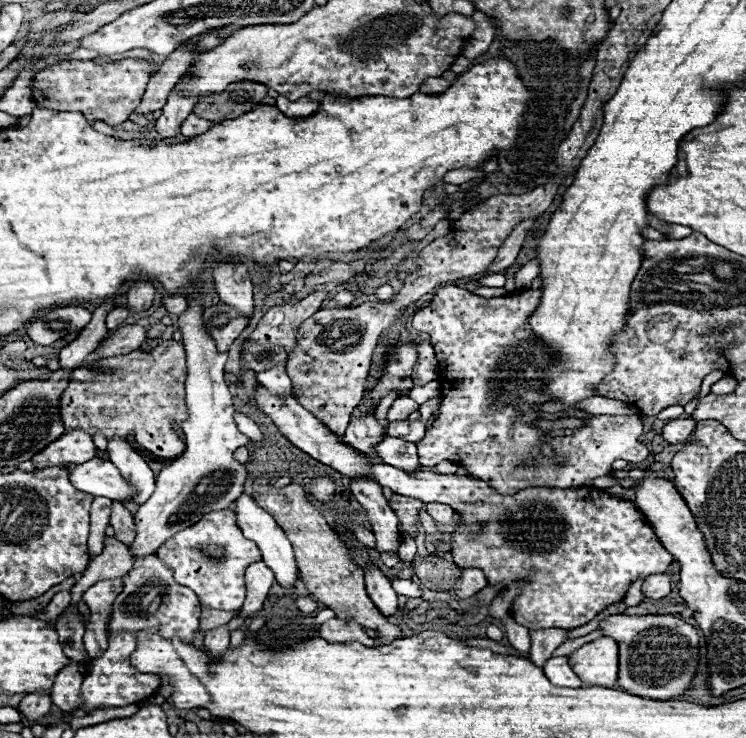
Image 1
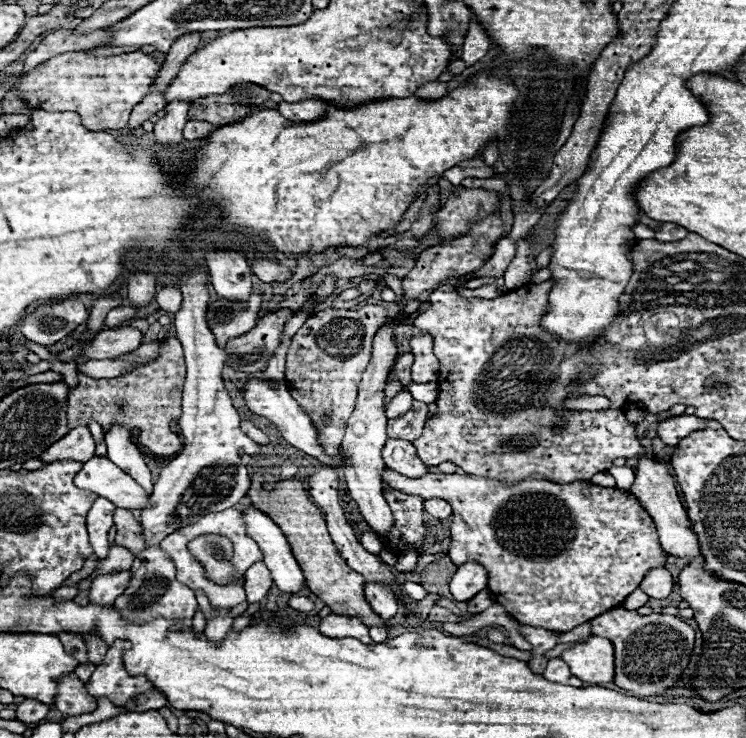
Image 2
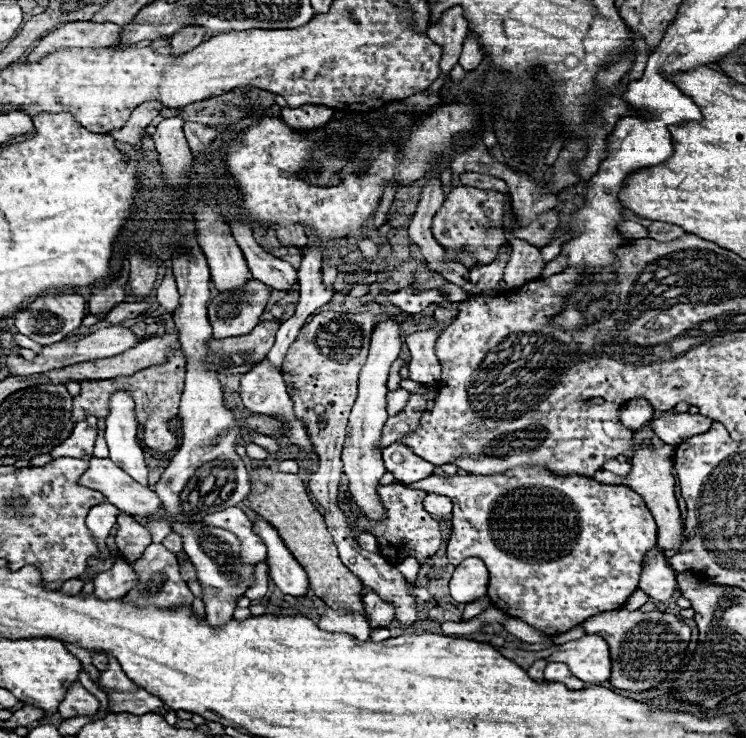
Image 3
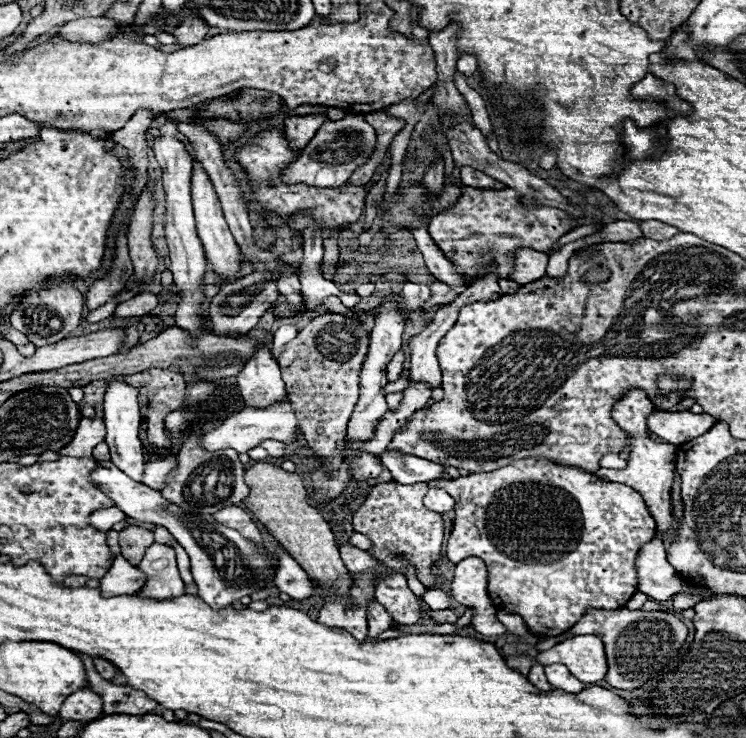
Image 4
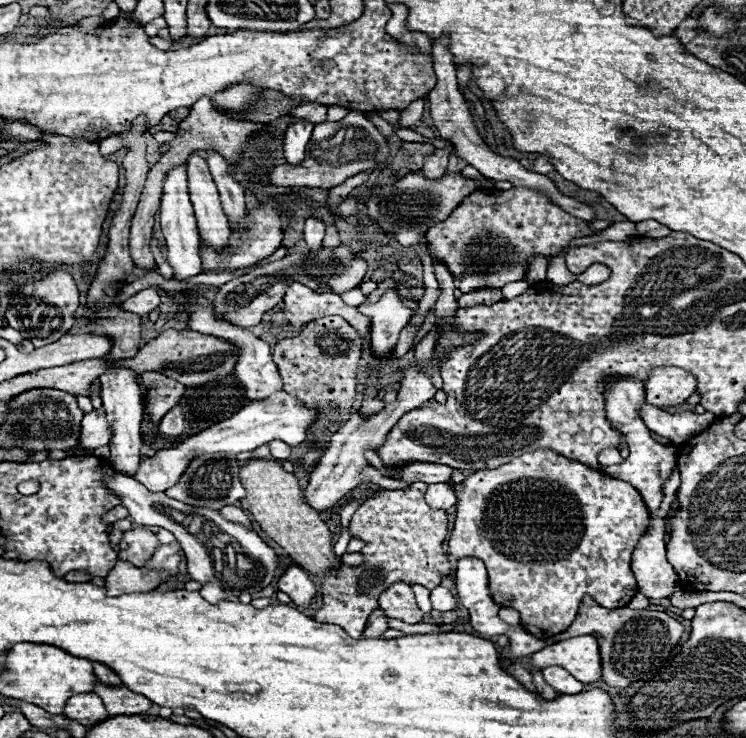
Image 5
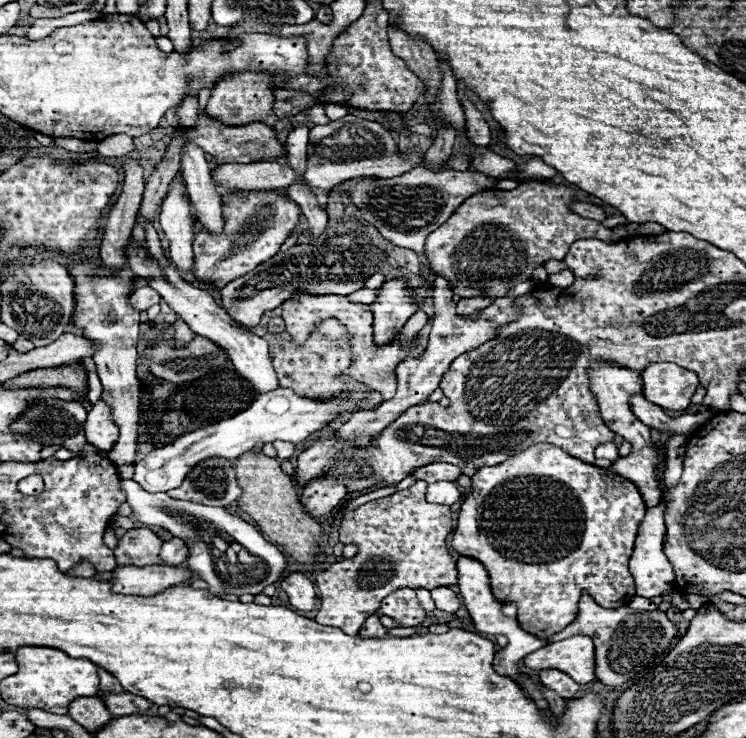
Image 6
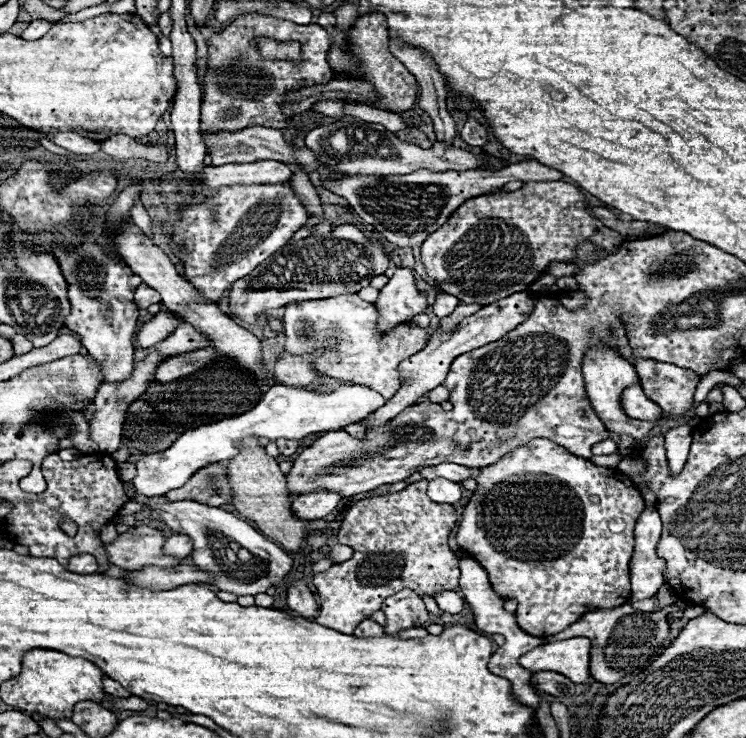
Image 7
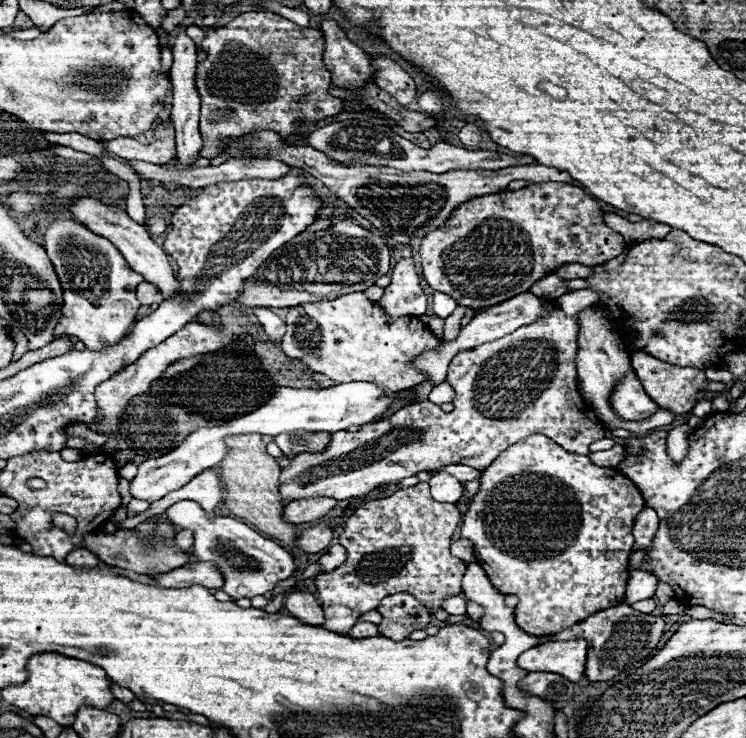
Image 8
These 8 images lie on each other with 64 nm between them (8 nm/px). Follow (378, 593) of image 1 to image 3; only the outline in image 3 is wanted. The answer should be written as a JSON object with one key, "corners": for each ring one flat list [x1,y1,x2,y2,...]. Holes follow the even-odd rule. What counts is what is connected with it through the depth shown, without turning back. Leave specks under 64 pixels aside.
{"corners":[[368,590,362,600,372,628,386,628,394,620,394,606,390,602,384,602,374,590]]}

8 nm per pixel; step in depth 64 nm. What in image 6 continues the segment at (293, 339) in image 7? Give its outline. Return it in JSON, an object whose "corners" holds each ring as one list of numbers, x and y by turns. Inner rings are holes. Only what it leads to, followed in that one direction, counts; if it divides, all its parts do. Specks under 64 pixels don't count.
{"corners":[[292,294,292,298,288,298,288,302,282,304,284,312,282,318,286,322,286,330,288,334,292,334,292,340,302,344,308,334,316,328,318,322,326,320,326,318,338,318,344,326,348,326,348,332,352,334,352,352,354,352,354,362,352,366,346,370,348,376,356,378,358,382,364,382,370,390,376,390,384,396,384,400,392,398,396,392,396,366,398,362,402,362,416,346,416,340,406,346,400,348,398,340,394,340,388,346,376,346,372,340,372,312,368,310,368,306,364,304,354,304,348,302,346,296,334,296,334,294,326,294,326,296,314,296,314,294]]}

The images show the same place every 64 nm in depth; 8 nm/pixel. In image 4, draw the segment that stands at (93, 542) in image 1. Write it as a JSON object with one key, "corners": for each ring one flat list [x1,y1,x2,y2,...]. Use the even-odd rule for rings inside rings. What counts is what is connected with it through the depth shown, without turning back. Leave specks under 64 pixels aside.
{"corners":[[116,506,112,508,102,508,102,510,94,510,94,514,90,516,92,526,96,526,100,532,108,532,116,522,126,520,126,514,122,510,118,510]]}

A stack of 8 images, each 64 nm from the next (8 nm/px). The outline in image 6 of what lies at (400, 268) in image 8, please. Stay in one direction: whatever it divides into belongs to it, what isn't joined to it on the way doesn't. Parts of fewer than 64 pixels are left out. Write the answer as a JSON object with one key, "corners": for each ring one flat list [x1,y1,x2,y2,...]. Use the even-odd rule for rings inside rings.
{"corners":[[404,278,384,282,378,298,370,304,374,314,374,340,378,346,386,346,396,338,406,320,418,310,418,304,412,300,412,292]]}

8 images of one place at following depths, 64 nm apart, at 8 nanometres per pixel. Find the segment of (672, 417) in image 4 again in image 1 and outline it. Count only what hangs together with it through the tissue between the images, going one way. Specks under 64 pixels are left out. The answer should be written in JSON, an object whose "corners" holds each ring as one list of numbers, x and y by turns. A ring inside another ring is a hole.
{"corners":[[692,418,670,420,662,430,664,440,670,444,686,444,690,434,692,434]]}

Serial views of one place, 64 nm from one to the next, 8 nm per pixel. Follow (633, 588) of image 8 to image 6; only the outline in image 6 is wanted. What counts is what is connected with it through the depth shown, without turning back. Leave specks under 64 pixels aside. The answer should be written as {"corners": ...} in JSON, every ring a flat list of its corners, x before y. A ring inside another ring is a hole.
{"corners":[[666,498,654,506,646,510,646,518,640,524,638,536,636,536,636,546,634,546,634,554,630,558,630,572,634,576,636,582,636,594,644,596,644,598,656,598,662,596,664,592,672,592,674,590,674,570,664,554,662,542,664,542,664,534,666,534,666,526,664,526,664,510,666,510]]}

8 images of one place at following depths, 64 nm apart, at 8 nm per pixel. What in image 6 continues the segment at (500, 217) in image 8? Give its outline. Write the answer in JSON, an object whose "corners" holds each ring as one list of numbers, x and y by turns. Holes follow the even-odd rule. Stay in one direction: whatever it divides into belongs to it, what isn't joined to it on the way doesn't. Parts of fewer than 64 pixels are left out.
{"corners":[[552,182,520,184,514,190,484,190,464,204,426,238,426,254,436,274,448,278,460,298,504,296,518,282,532,278,534,268,546,260,564,260,572,242,598,238,618,242,610,228,568,210,574,190]]}

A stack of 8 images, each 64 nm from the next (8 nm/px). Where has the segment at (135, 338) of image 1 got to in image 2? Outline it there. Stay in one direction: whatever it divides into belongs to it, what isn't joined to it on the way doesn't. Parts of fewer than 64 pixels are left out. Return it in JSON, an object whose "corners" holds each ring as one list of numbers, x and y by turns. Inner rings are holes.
{"corners":[[118,326,110,330,102,330,84,350,86,360,104,360,118,358,142,344,142,332,134,326]]}

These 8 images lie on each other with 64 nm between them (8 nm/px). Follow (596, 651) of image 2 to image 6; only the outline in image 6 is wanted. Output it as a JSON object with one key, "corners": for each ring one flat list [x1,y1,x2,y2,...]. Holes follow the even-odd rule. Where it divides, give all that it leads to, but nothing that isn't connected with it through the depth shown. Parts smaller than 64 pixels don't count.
{"corners":[[572,636,554,644,548,644,524,658,524,664,532,670,556,668,566,672,578,684,596,680,594,642,590,636]]}

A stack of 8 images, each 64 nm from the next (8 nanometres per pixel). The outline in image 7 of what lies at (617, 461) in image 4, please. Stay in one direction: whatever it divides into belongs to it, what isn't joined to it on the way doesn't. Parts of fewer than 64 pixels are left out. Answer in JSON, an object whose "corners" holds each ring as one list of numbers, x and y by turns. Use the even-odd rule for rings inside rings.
{"corners":[[610,438,604,440,604,442,598,442,596,446,592,446,592,454,596,454,596,456,600,456,600,454,614,454,616,450,618,450,618,446]]}

